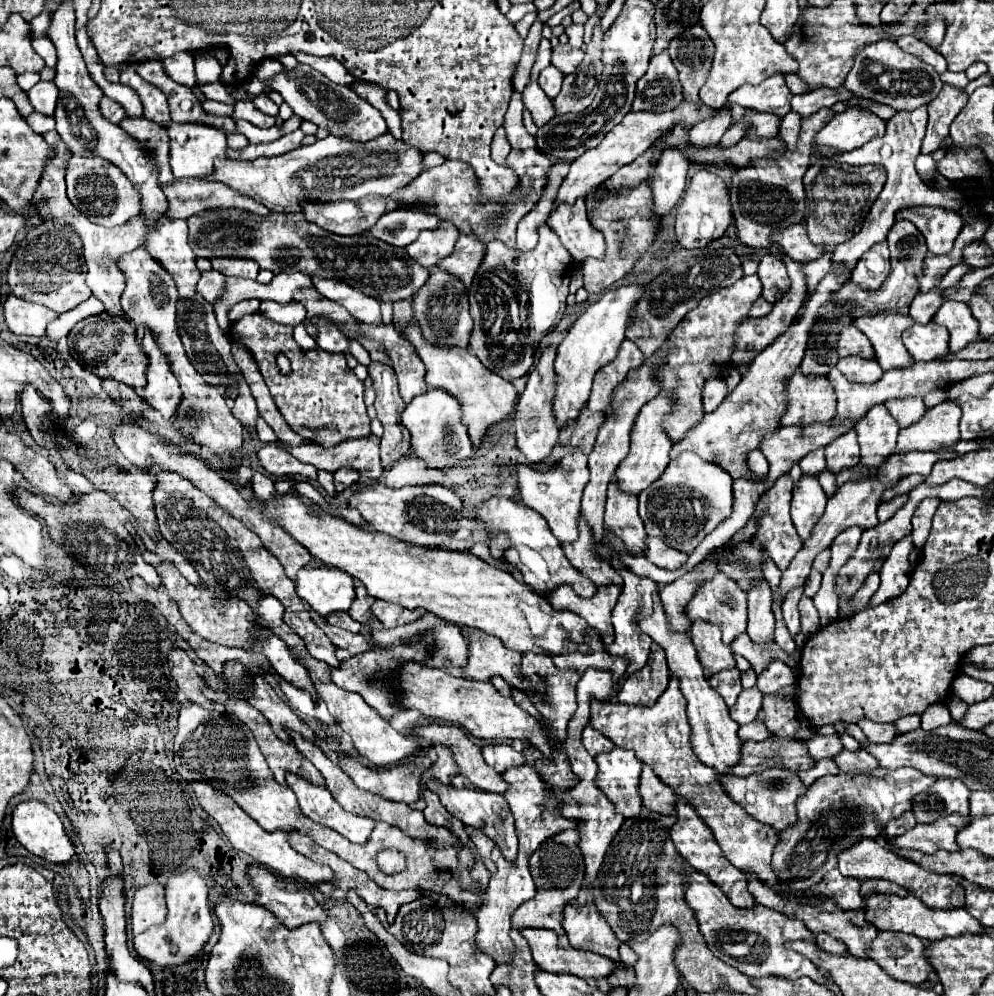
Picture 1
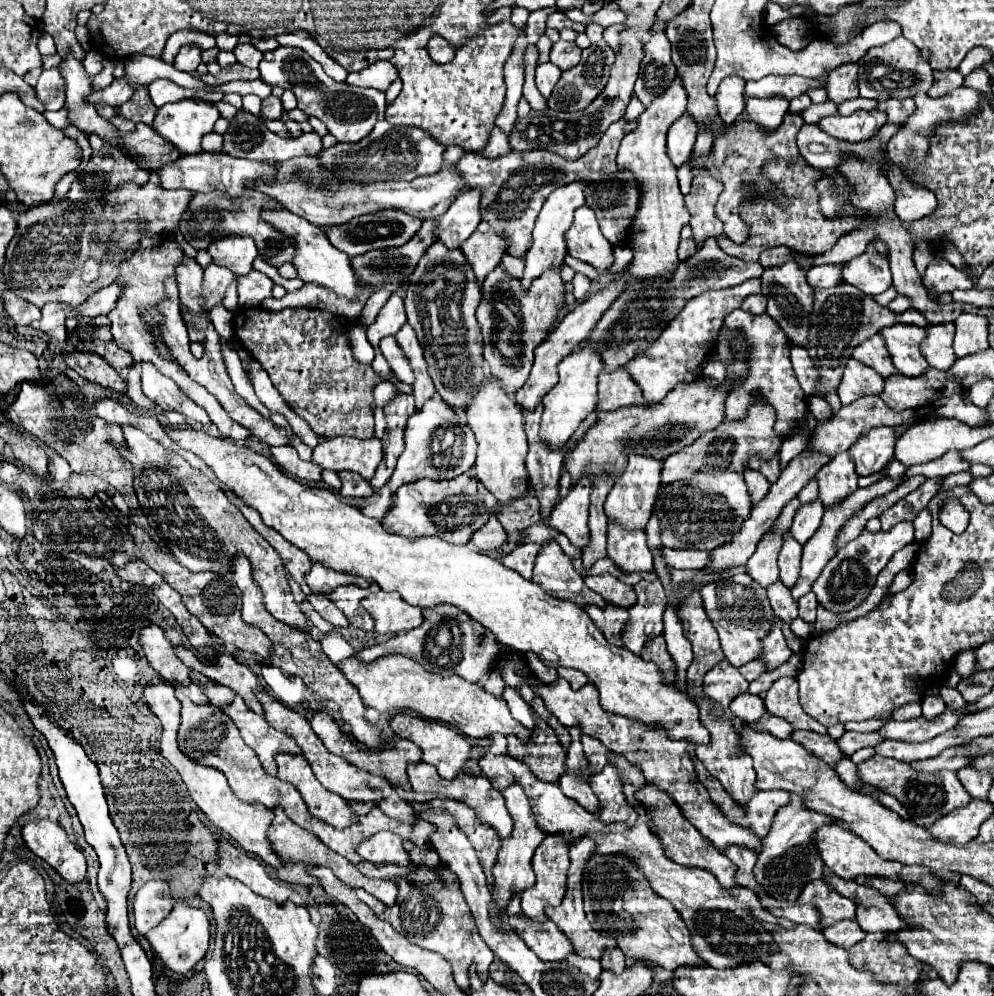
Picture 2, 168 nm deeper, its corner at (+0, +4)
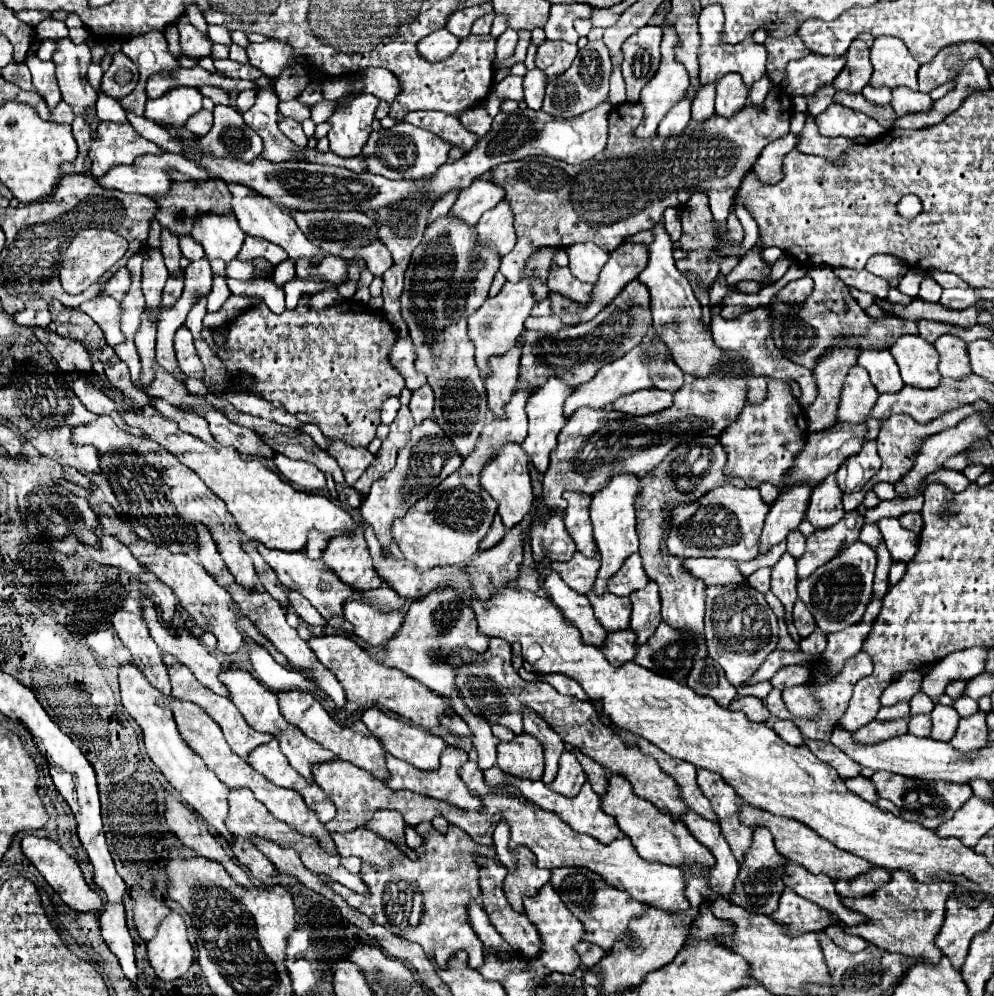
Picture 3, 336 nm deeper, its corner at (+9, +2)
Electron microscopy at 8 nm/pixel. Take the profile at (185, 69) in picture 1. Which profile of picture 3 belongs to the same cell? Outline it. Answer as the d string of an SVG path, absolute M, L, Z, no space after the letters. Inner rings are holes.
M182 15L178 19L178 29L180 29L182 55L188 55L188 57L208 57L212 53L212 45L214 43L188 21L188 15Z

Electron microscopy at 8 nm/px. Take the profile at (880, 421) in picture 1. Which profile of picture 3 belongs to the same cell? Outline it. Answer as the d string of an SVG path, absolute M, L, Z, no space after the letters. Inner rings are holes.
M866 441L862 451L854 457L848 457L836 471L838 487L844 493L860 491L880 469L882 461L876 451L876 441Z

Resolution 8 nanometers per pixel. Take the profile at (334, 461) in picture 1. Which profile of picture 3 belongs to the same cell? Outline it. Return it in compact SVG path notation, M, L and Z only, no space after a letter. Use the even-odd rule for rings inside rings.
M332 441L328 453L338 461L348 485L354 485L366 467L374 461L374 455L366 447L350 447L344 441Z

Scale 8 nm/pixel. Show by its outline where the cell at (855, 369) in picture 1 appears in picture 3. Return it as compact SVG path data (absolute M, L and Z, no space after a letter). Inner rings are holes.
M854 365L844 381L840 405L838 405L838 423L864 423L876 405L878 391L870 381L870 375L864 367Z

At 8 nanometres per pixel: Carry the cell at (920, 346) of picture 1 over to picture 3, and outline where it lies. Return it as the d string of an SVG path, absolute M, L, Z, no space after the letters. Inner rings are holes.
M942 335L934 343L936 351L940 353L940 375L950 379L964 379L972 375L970 359L968 359L968 347L962 339L954 335Z

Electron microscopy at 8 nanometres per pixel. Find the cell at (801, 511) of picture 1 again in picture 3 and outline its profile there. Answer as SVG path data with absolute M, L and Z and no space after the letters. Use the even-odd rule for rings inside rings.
M792 531L788 537L788 553L794 557L794 559L800 559L806 551L806 537L800 533L800 531Z

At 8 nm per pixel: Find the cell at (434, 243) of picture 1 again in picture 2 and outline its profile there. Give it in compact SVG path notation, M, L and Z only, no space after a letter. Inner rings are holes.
M467 189L443 215L435 217L435 241L441 241L449 249L459 249L459 245L481 223L479 199L481 193L477 189Z

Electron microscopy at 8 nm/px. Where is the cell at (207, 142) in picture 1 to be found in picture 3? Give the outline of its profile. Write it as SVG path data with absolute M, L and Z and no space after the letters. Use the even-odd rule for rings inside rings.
M174 87L158 99L148 99L146 117L156 123L184 125L192 113L202 107L202 95L196 87Z

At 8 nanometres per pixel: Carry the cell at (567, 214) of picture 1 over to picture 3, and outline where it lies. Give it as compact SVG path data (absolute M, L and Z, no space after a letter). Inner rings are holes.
M584 243L584 245L572 245L566 249L568 257L570 257L570 271L576 279L580 279L582 283L596 283L598 281L598 273L604 267L608 253L604 253L600 247L592 245L592 243Z

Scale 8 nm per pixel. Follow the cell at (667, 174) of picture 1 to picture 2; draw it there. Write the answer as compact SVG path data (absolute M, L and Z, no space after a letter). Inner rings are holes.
M687 113L671 125L667 133L667 155L675 167L681 167L691 157L695 137L697 125L693 125L693 119L689 119Z

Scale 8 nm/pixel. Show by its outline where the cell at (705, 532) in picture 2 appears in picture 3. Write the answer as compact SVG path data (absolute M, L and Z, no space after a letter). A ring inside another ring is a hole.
M722 485L712 493L704 495L698 503L672 509L672 527L668 535L668 551L678 557L720 557L734 561L752 561L758 555L760 535L770 505L766 505L758 489L738 489ZM716 513L716 515L714 515ZM706 517L710 517L706 521Z

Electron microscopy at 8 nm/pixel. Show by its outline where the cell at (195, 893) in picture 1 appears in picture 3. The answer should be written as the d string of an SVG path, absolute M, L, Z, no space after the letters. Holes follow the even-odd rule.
M172 911L162 923L148 945L148 961L154 967L158 979L180 979L194 961L194 949L188 943L184 919Z

